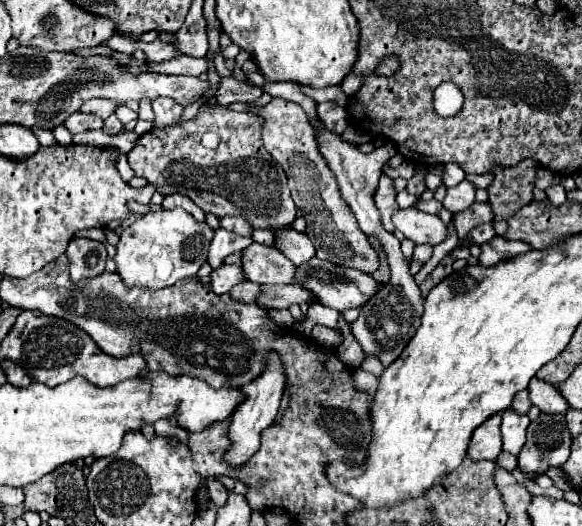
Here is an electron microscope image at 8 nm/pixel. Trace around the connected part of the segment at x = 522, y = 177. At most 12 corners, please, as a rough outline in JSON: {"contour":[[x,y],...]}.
{"contour":[[522,160],[488,186],[494,220],[532,202],[536,166]]}

